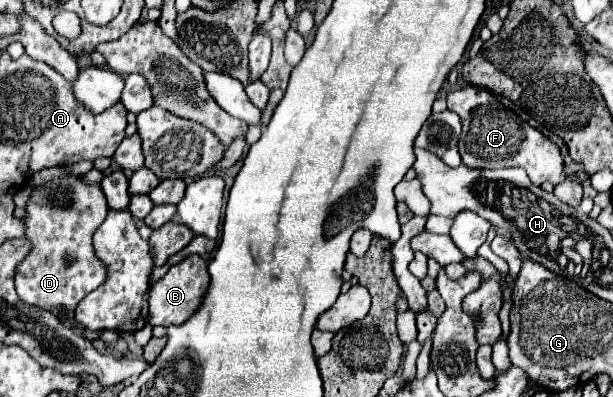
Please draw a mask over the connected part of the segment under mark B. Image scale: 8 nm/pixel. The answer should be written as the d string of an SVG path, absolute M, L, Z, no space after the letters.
M188 256L178 266L172 266L160 280L150 288L150 324L152 326L172 326L184 324L202 304L204 294L210 286L210 274L206 262L200 256Z

